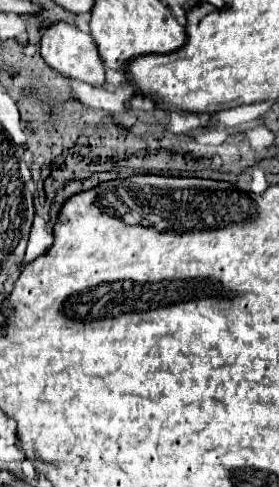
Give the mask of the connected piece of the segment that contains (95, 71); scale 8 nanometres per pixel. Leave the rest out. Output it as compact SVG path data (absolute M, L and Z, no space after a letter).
M57 21L57 23L51 23L47 27L41 27L39 33L41 33L41 43L39 43L41 57L45 59L45 63L51 69L55 69L61 75L85 81L89 85L97 85L97 87L103 85L105 71L101 67L101 57L97 53L95 41L93 41L93 37L89 33L83 33L75 25L65 23L65 21Z

